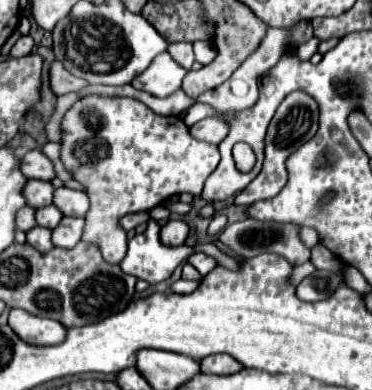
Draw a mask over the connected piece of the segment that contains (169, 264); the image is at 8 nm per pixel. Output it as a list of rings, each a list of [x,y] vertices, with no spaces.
[[[149,219],[148,229],[146,229],[144,233],[134,235],[134,237],[130,239],[130,243],[128,243],[128,253],[126,253],[126,257],[122,259],[122,263],[120,263],[120,267],[124,269],[124,273],[134,275],[134,277],[138,277],[138,279],[144,279],[144,281],[148,281],[150,285],[156,285],[156,283],[168,279],[168,277],[174,273],[174,269],[176,269],[188,255],[192,255],[194,251],[204,251],[204,253],[208,253],[208,255],[214,255],[214,257],[218,259],[218,263],[224,265],[224,267],[228,267],[228,263],[234,263],[232,257],[228,257],[226,253],[222,253],[222,251],[220,251],[216,245],[212,245],[212,243],[206,243],[204,247],[202,247],[202,245],[196,245],[196,247],[184,247],[184,245],[182,245],[182,247],[166,247],[166,245],[160,241],[160,237],[158,237],[160,228],[157,221]]]

